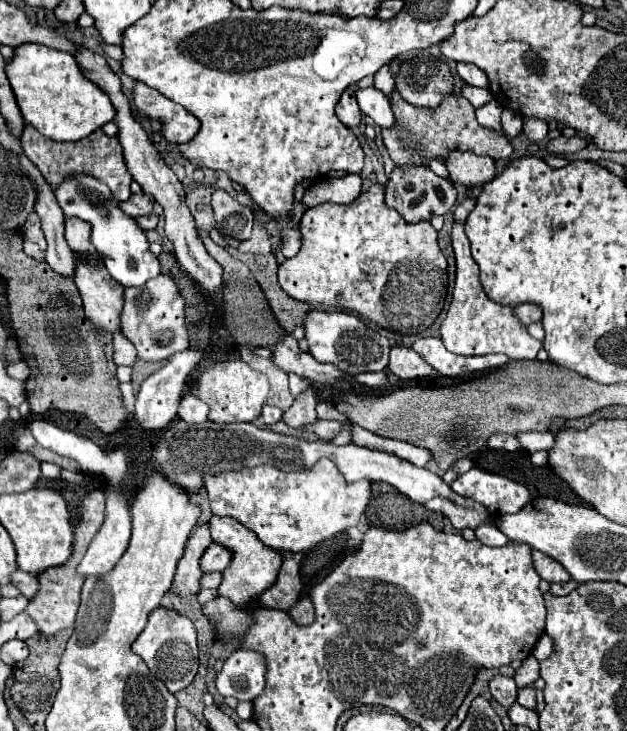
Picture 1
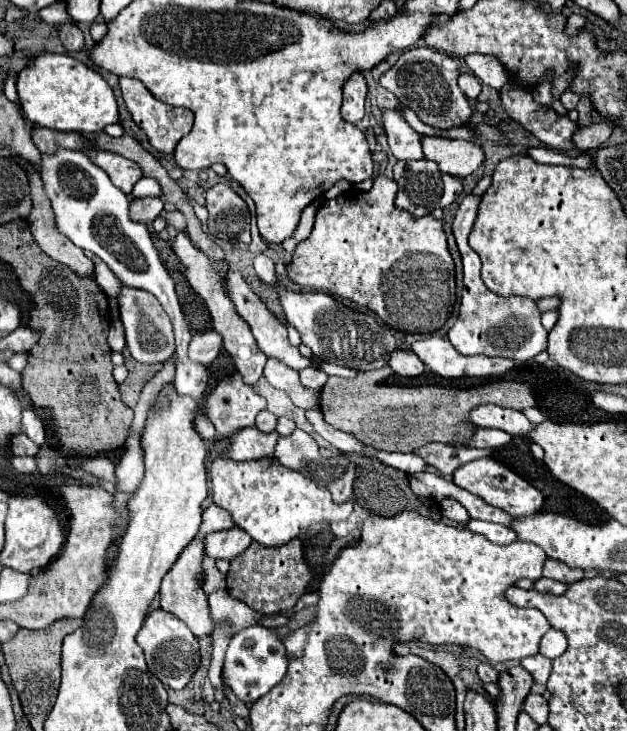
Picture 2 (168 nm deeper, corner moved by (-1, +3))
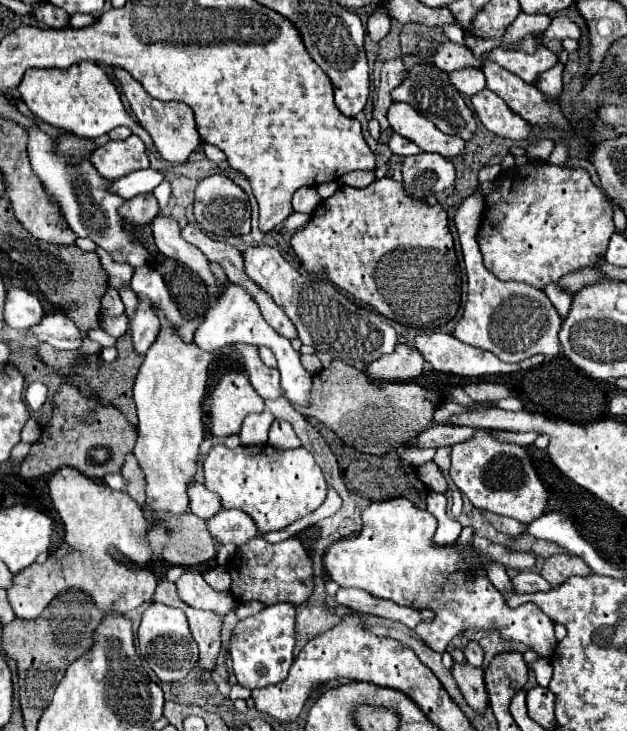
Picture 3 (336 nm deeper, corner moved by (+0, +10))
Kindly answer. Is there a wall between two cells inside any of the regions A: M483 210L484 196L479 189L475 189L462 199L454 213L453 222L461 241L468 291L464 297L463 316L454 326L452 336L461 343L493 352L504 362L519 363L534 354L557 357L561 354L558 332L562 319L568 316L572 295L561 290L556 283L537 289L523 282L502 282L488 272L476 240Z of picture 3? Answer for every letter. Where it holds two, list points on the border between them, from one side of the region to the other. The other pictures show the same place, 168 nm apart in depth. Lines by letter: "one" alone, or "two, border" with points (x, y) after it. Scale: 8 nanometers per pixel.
A: two, border (543, 289), (542, 291), (561, 319)

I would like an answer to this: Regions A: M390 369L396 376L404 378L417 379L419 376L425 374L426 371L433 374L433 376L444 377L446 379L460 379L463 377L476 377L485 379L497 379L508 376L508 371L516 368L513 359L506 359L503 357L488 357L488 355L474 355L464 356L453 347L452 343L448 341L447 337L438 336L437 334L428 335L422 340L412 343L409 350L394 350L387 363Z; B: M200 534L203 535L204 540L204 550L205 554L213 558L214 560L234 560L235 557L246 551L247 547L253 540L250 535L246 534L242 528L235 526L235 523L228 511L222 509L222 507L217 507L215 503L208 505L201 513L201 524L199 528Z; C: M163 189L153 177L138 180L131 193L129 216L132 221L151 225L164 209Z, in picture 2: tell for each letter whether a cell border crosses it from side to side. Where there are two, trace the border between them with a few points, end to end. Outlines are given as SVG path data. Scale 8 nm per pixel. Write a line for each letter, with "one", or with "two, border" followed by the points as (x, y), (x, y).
A: two, border (409, 349), (423, 362), (426, 370)
B: two, border (235, 526), (219, 530), (203, 533)
C: two, border (131, 198), (144, 196), (159, 196), (162, 198)

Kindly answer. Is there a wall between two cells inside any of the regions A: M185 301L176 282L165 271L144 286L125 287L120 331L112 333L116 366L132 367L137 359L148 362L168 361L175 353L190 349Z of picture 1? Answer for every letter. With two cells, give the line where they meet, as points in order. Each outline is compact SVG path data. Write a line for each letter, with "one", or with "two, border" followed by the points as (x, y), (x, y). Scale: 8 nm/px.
A: two, border (119, 331), (133, 345), (138, 358)

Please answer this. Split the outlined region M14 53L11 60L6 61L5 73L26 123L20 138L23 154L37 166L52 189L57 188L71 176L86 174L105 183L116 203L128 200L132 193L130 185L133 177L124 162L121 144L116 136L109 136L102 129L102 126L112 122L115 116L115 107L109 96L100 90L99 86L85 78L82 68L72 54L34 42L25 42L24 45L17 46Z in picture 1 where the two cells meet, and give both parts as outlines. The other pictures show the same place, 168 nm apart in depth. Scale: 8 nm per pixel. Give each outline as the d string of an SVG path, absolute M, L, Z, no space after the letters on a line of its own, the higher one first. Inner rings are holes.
M25 42L24 45L17 46L14 53L11 60L6 61L5 73L15 94L22 118L26 124L34 126L42 136L57 142L73 142L82 140L95 130L102 129L107 122L113 121L115 107L109 96L100 90L99 86L85 78L74 55L34 42Z
M26 124L20 138L23 154L36 165L45 181L57 188L71 176L78 174L92 175L93 178L105 183L116 203L124 202L131 197L130 185L133 181L131 173L127 170L121 144L116 136L109 136L103 129L97 129L82 140L73 142L57 142L42 136L34 126Z

